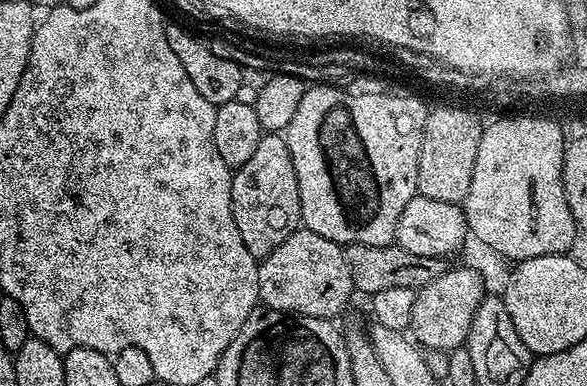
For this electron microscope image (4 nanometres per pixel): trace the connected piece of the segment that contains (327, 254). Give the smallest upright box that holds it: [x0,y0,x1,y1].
[259,227,354,319]

